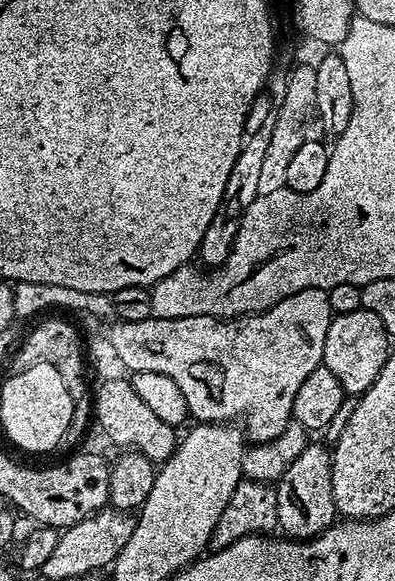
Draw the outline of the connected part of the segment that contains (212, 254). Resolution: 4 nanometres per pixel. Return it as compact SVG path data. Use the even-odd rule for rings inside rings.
M265 99L262 100L262 103L264 102L263 112L260 113L259 120L256 123L254 120L253 126L243 136L240 159L235 162L233 169L229 172L229 181L225 181L225 193L221 197L221 205L217 205L217 213L213 213L213 221L209 221L209 229L205 229L205 237L197 252L198 262L203 262L204 268L218 269L223 266L233 249L237 229L241 229L241 217L245 213L245 209L249 209L253 205L253 201L259 198L257 191L259 169L263 168L265 149L268 148L270 135L273 133L277 108L275 99Z

